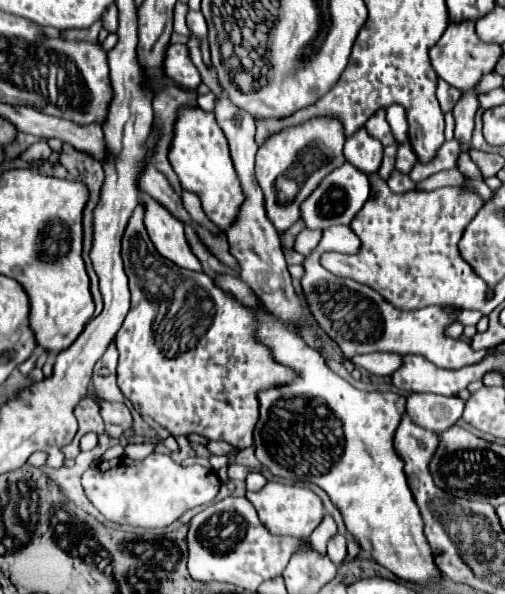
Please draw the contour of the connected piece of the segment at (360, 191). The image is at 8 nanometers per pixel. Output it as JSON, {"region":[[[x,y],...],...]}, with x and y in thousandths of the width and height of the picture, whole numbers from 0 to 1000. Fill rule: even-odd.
{"region":[[[689,271],[657,285],[638,308],[618,322],[618,328],[594,345],[594,365],[610,386],[650,386],[657,379],[693,379],[701,362],[717,352],[733,328],[733,311],[725,291],[697,281]]]}

